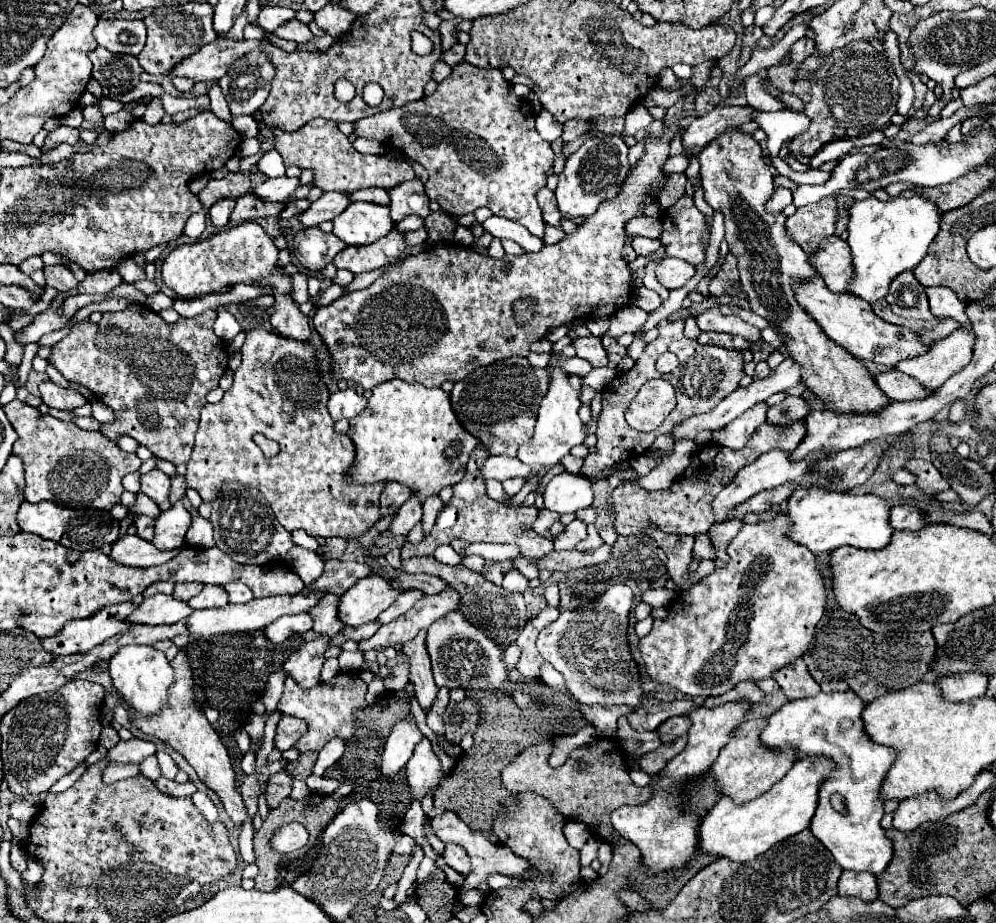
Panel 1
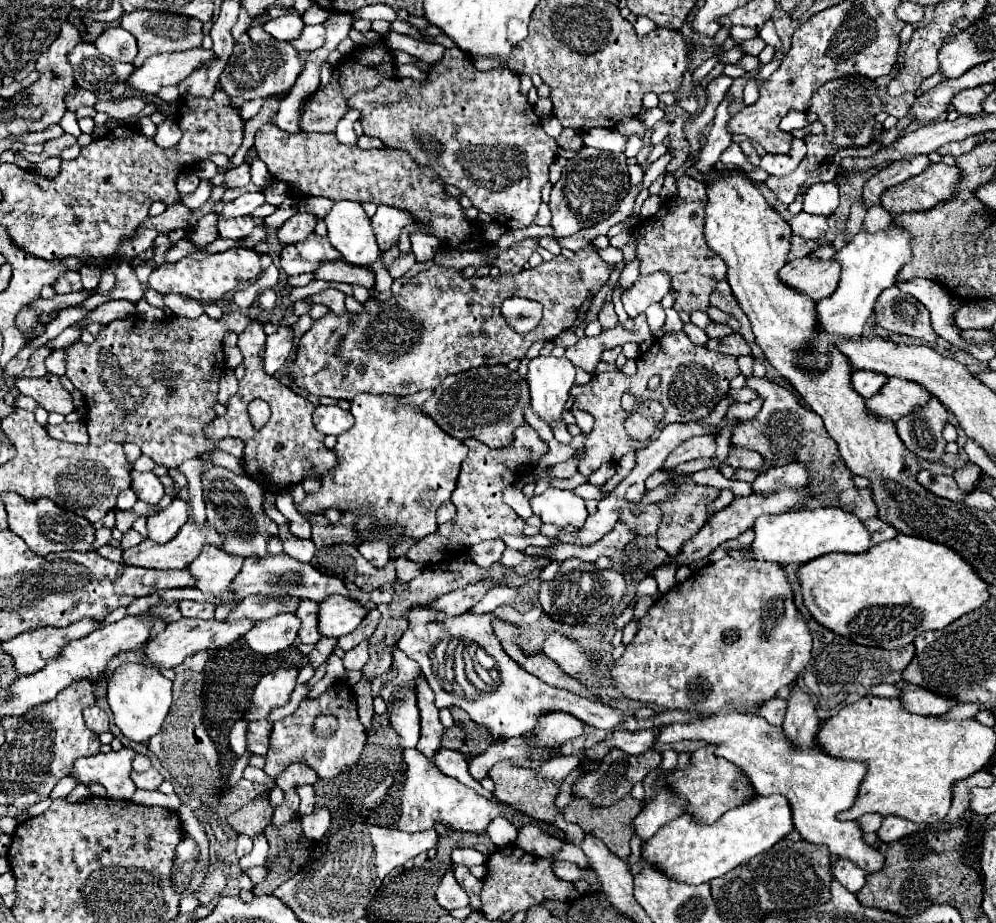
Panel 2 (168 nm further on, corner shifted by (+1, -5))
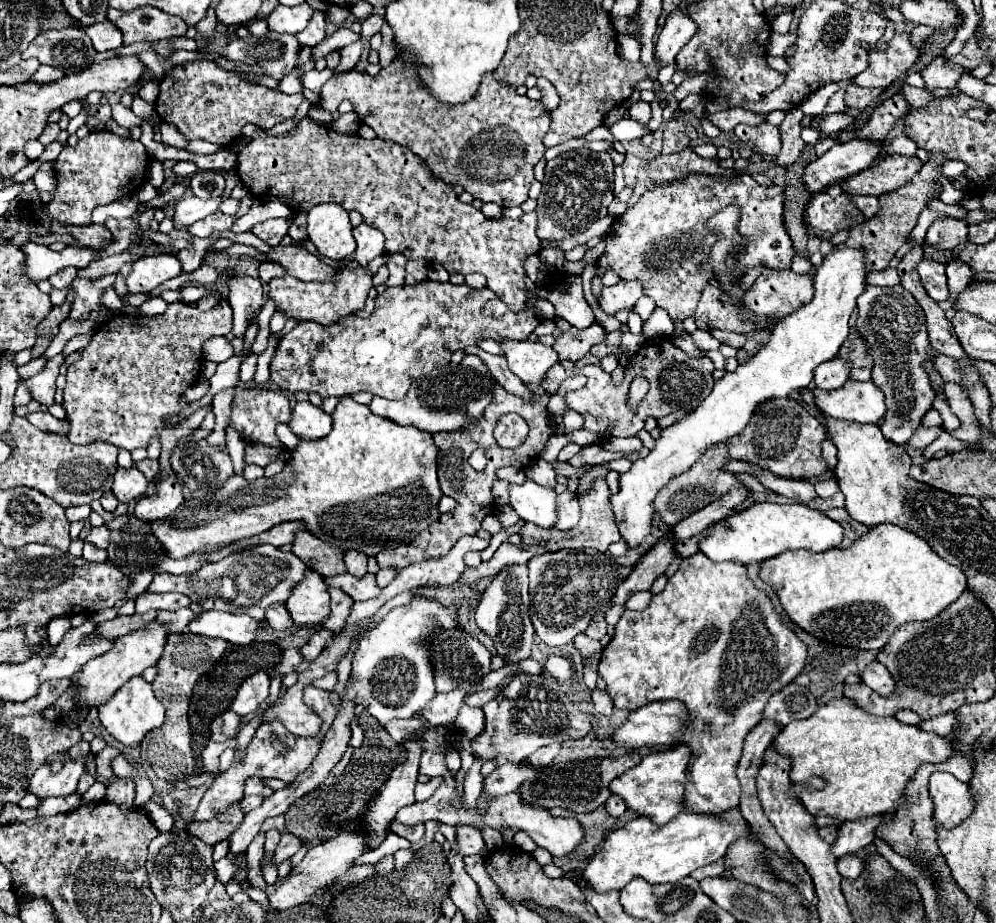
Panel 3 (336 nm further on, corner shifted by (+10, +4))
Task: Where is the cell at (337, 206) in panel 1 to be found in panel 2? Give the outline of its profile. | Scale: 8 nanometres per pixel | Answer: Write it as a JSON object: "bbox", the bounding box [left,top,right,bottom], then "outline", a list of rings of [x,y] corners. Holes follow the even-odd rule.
{"bbox":[275,214,317,246],"outline":[[[295,214],[275,232],[275,238],[281,246],[303,242],[309,234],[313,234],[315,222],[317,218],[313,214]]]}

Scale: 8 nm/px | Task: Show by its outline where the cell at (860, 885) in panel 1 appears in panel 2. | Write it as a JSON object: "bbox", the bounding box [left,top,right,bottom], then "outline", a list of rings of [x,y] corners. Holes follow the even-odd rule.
{"bbox":[835,860,867,892],"outline":[[[839,860],[837,864],[835,864],[835,878],[849,890],[849,892],[859,892],[861,888],[863,888],[863,882],[865,882],[865,876],[867,876],[867,872],[865,870],[861,870],[855,862],[851,862],[851,860]]]}

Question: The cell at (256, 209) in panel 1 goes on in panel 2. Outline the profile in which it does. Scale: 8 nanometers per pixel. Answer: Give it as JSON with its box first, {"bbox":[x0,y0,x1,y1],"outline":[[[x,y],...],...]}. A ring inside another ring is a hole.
{"bbox":[217,216,263,240],"outline":[[[243,216],[243,218],[229,218],[229,220],[219,220],[217,222],[217,230],[221,238],[231,238],[231,240],[239,240],[245,238],[257,224],[263,224],[261,218],[251,218],[251,216]]]}

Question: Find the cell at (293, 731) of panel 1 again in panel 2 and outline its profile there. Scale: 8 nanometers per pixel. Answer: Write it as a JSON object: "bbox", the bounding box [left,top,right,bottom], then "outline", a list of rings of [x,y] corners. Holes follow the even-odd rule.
{"bbox":[247,720,271,756],"outline":[[[267,720],[249,722],[249,728],[247,728],[247,752],[265,756],[267,754],[269,732],[271,732],[271,724]]]}

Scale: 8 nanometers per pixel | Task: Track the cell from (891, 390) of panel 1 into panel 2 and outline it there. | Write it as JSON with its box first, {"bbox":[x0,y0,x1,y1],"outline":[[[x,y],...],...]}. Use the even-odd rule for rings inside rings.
{"bbox":[851,370,887,398],"outline":[[[869,370],[851,372],[851,386],[863,398],[871,398],[871,394],[875,394],[875,390],[879,390],[879,386],[883,386],[885,382],[887,382],[887,376],[883,376],[883,374],[875,374]]]}

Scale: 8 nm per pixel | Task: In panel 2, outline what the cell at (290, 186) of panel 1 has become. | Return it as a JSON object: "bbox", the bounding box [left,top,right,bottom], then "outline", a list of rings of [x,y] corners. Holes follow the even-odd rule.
{"bbox":[213,192,265,218],"outline":[[[247,192],[247,194],[241,194],[237,196],[235,200],[231,202],[225,202],[225,200],[219,200],[215,202],[213,206],[213,212],[219,216],[219,218],[237,218],[237,216],[247,216],[251,214],[257,206],[261,206],[265,202],[265,196],[261,192]]]}

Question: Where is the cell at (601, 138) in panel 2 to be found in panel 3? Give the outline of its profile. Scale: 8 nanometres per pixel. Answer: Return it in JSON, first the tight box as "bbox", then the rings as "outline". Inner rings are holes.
{"bbox":[610,119,646,141],"outline":[[[622,119],[610,127],[610,133],[614,135],[616,141],[630,141],[630,139],[640,139],[646,131],[634,119]]]}

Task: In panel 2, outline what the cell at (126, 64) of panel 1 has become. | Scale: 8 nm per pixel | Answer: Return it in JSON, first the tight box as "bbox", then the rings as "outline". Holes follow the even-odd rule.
{"bbox":[69,42,133,100],"outline":[[[79,42],[69,54],[75,84],[93,92],[99,100],[117,100],[127,92],[127,74],[133,66],[101,56],[91,42]]]}

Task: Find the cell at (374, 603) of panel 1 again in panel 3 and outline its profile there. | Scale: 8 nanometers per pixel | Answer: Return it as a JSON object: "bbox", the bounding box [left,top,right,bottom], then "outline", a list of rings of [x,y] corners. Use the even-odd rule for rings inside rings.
{"bbox":[286,571,330,627],"outline":[[[310,571],[304,581],[294,587],[286,601],[286,609],[290,611],[294,623],[300,627],[322,625],[330,615],[330,595],[322,577]]]}

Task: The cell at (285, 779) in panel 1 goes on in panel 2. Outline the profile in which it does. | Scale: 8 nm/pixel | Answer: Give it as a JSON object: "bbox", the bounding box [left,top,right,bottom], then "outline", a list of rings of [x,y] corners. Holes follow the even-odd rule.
{"bbox":[227,792,273,838],"outline":[[[265,792],[255,800],[251,800],[249,804],[245,804],[235,814],[231,814],[227,818],[227,826],[231,826],[237,834],[247,834],[249,838],[255,838],[271,822],[271,816],[273,816],[273,808]]]}

